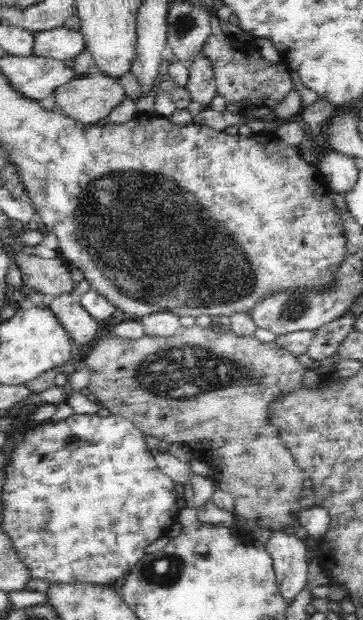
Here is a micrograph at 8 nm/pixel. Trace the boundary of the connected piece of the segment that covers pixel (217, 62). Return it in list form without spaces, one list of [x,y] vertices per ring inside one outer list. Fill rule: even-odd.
[[[217,16],[211,18],[211,33],[198,55],[210,59],[215,75],[217,93],[225,96],[228,104],[238,105],[241,108],[250,106],[267,107],[271,111],[295,88],[291,72],[284,62],[272,64],[260,55],[254,44],[248,41],[239,41],[236,37],[225,34],[220,29]]]

